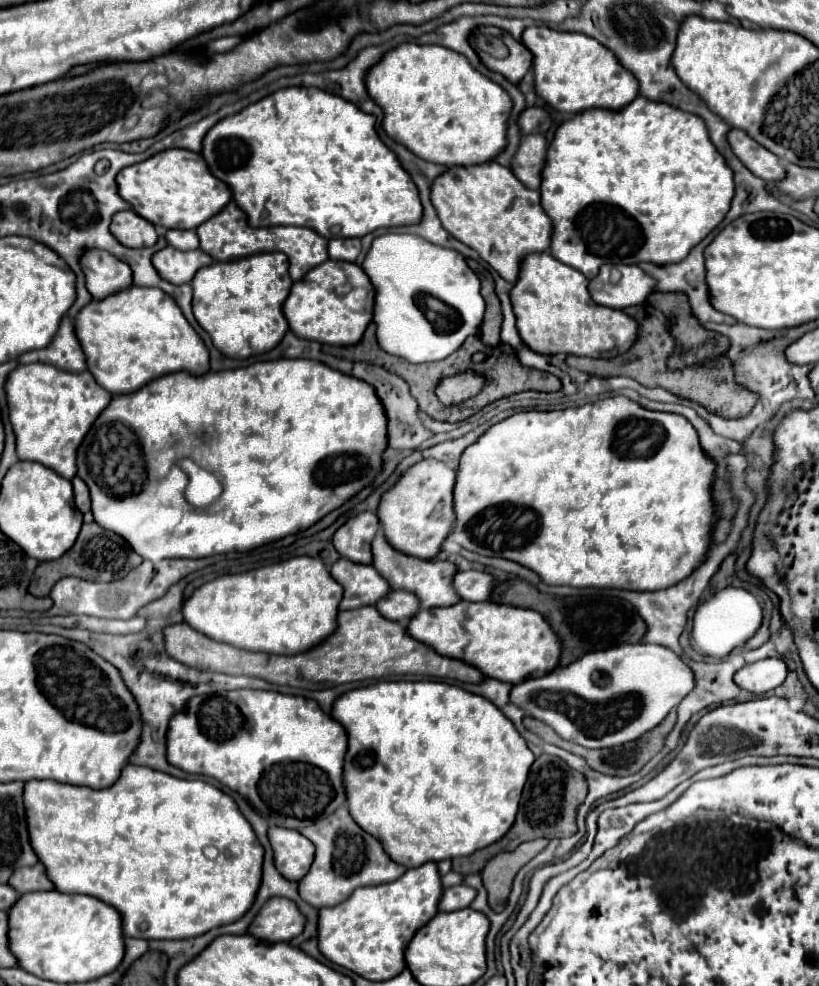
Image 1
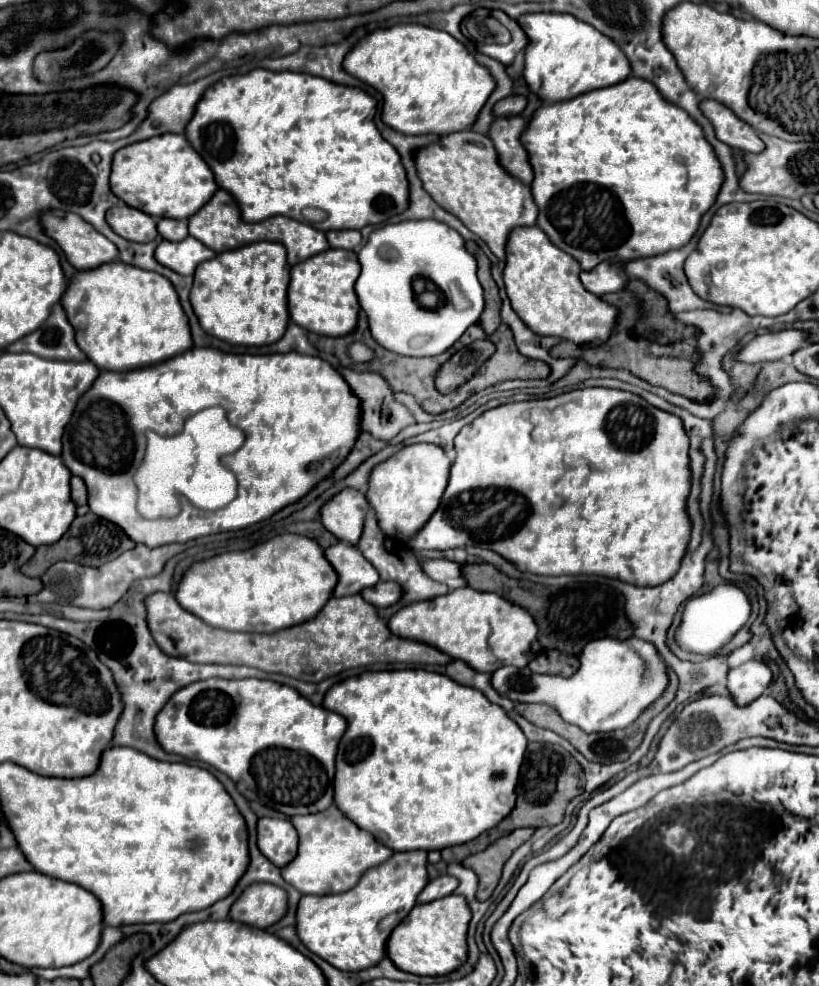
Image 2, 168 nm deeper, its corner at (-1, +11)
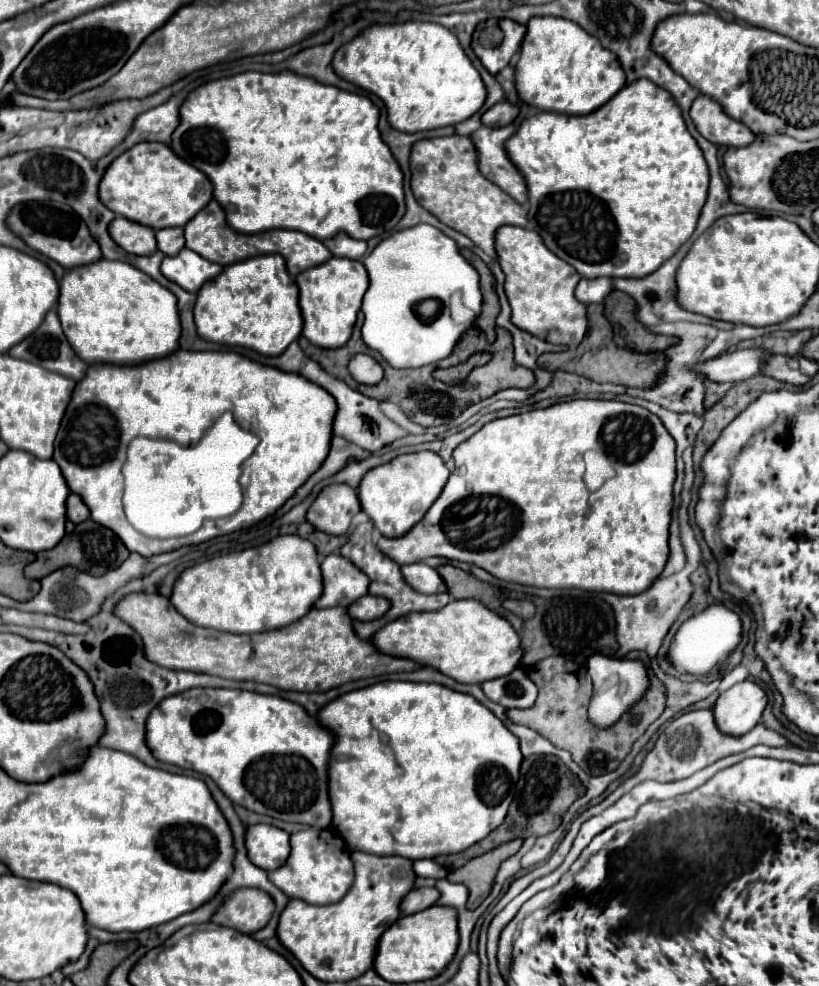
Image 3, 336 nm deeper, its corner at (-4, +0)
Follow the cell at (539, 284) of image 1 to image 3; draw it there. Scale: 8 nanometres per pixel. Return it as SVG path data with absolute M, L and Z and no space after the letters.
M503 226L497 232L497 256L505 272L505 294L511 304L511 322L551 344L581 344L589 334L587 306L575 300L575 286L581 280L577 270L553 256L541 236L519 226Z

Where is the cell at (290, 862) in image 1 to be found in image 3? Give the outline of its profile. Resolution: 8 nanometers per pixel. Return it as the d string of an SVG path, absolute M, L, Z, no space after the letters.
M255 824L247 828L249 860L267 872L285 866L291 854L289 834L271 824Z

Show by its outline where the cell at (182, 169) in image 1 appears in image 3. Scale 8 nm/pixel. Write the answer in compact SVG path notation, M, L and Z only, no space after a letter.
M141 142L115 158L105 170L99 198L115 214L161 230L169 226L185 226L201 208L205 208L205 204L209 204L213 186L201 170L181 160L167 144Z

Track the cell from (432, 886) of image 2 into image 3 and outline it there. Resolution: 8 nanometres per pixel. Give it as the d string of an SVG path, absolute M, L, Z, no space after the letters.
M415 888L401 902L401 914L415 914L437 904L437 888Z

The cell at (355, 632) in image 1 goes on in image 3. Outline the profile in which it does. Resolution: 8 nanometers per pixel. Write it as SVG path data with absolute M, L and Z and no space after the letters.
M131 594L117 608L117 616L141 634L145 654L159 666L169 670L191 670L231 680L253 680L297 692L327 692L345 682L369 678L379 672L411 672L423 668L409 658L385 656L371 640L361 640L353 630L353 620L345 608L313 608L301 620L281 628L253 636L237 636L199 628L185 620L171 600L161 594Z

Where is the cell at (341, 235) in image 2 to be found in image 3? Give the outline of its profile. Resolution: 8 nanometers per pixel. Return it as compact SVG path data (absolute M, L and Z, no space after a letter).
M339 234L339 236L335 236L335 238L323 240L323 244L331 250L333 256L351 258L351 260L363 258L363 254L365 254L365 250L367 250L367 242L349 238L349 236L345 236L345 234Z

